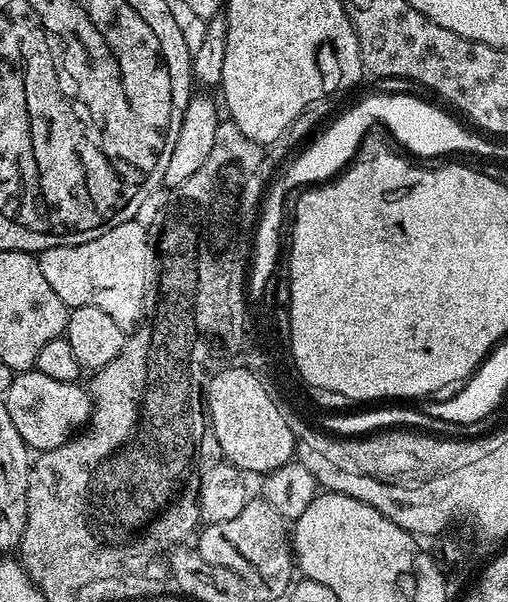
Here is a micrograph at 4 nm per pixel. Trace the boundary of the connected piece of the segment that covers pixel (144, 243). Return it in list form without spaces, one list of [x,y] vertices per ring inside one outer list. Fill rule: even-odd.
[[[133,219],[126,220],[121,226],[113,226],[113,230],[84,244],[47,248],[37,256],[41,274],[45,274],[49,286],[53,286],[57,298],[61,298],[68,309],[97,306],[97,310],[105,310],[105,314],[109,314],[109,318],[113,318],[113,322],[117,322],[117,326],[124,330],[138,329],[143,307],[147,304],[147,279],[151,276],[151,268],[153,272],[153,240],[147,234],[148,229]]]

